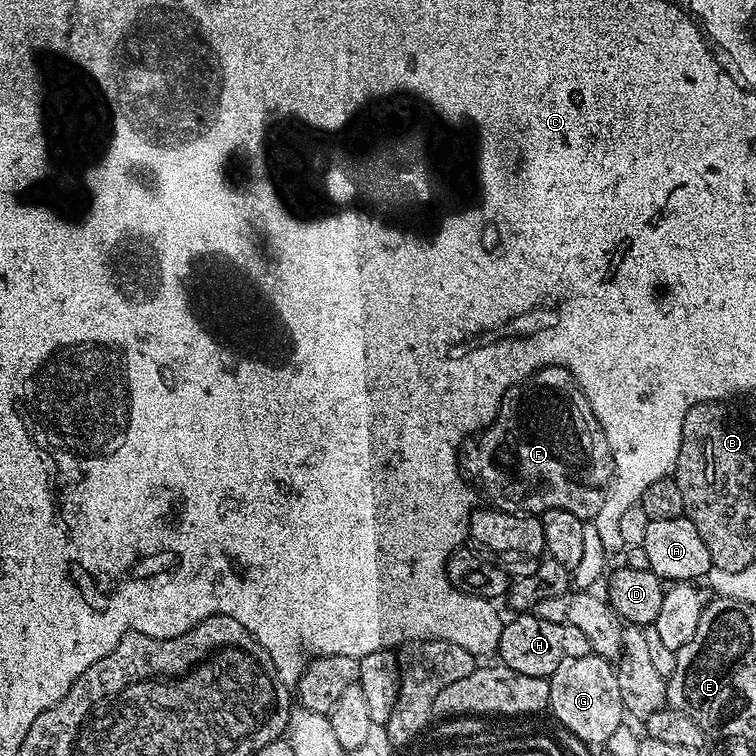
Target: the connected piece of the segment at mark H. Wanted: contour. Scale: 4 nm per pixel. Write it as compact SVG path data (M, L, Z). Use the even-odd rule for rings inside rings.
M520 614L503 625L500 630L499 663L503 667L527 676L551 677L554 670L562 662L570 658L582 658L589 655L590 649L586 634L574 626L566 626L558 622L546 622L535 614Z

